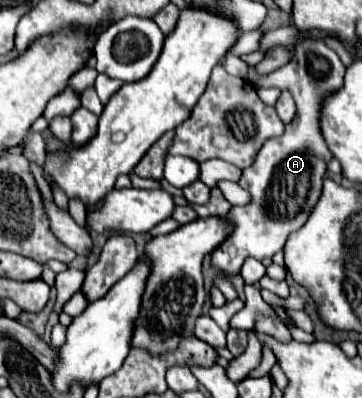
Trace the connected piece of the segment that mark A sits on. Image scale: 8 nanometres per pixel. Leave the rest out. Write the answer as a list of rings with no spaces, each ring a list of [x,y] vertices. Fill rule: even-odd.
[[[322,40],[298,42],[292,60],[267,76],[259,76],[253,67],[249,68],[250,83],[261,88],[288,90],[296,102],[298,112],[296,118],[286,126],[286,132],[278,138],[266,140],[254,164],[242,172],[238,184],[252,194],[252,202],[248,206],[234,206],[228,212],[228,218],[232,218],[236,228],[228,236],[228,240],[212,252],[212,264],[218,272],[228,276],[238,274],[248,256],[254,256],[258,260],[272,258],[278,250],[282,250],[288,234],[306,224],[312,208],[322,194],[326,160],[332,160],[332,154],[320,134],[320,106],[324,96],[342,86],[344,70],[346,66],[338,58],[338,54]]]

